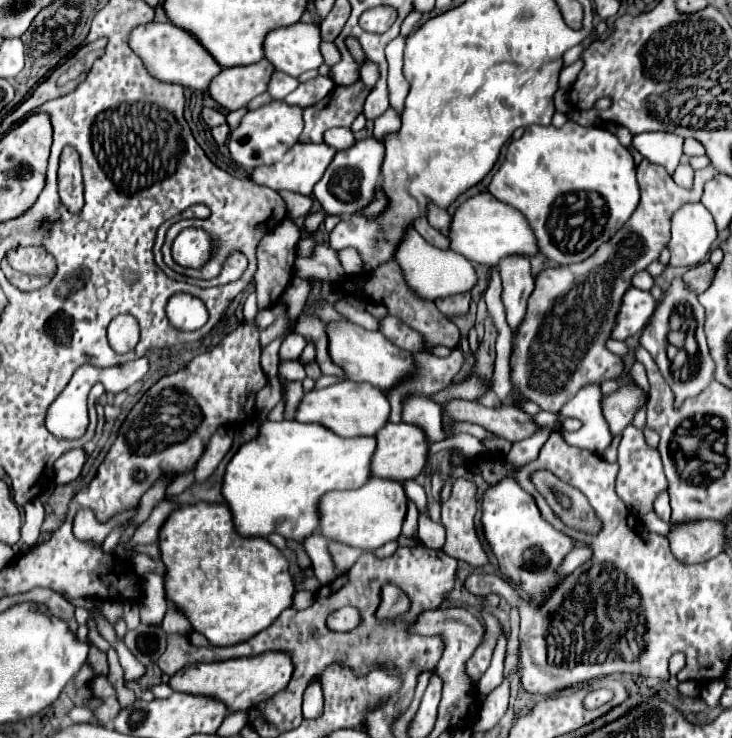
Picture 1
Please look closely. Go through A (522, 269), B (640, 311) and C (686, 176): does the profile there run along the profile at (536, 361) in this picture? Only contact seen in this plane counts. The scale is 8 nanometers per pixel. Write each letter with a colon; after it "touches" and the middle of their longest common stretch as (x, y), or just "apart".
A: touches (526, 306)
B: touches (617, 310)
C: touches (678, 184)

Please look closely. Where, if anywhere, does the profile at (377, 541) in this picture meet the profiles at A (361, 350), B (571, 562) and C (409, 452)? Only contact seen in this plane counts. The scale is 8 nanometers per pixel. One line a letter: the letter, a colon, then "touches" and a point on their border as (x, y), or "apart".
A: apart
B: apart
C: touches (386, 478)

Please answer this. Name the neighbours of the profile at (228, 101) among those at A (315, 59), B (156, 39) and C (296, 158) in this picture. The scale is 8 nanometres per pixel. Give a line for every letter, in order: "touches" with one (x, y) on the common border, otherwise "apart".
A: touches (269, 62)
B: touches (213, 78)
C: apart

